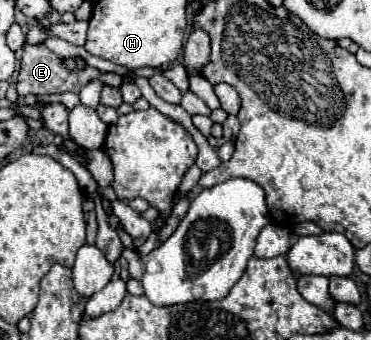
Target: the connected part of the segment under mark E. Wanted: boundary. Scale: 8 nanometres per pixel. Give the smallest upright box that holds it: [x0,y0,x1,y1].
[17,45,99,95]

